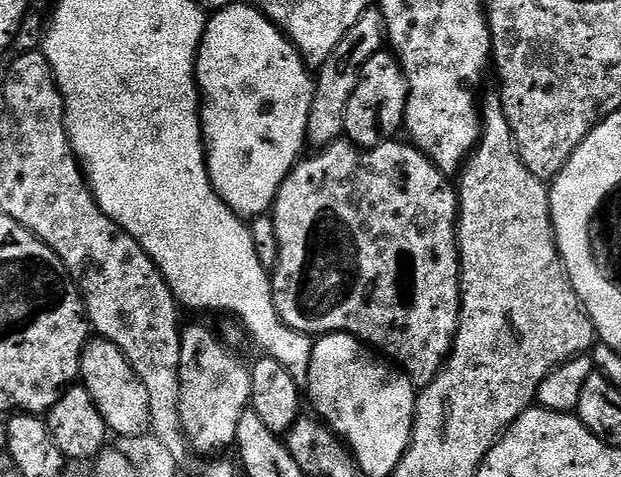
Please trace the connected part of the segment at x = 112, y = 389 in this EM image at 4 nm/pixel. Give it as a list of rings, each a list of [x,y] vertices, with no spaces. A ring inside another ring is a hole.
[[[92,338],[83,351],[79,374],[82,386],[89,389],[89,397],[93,397],[112,436],[137,437],[150,432],[149,393],[145,393],[145,385],[141,385],[141,377],[133,373],[125,353],[121,353],[117,345],[113,345],[107,339]]]

